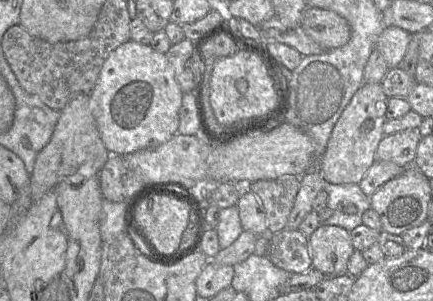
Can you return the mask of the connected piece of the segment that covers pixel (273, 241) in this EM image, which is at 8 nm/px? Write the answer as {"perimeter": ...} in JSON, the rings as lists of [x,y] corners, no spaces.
{"perimeter":[[[298,229],[269,234],[266,256],[275,266],[290,274],[304,273],[312,268],[309,237]]]}

